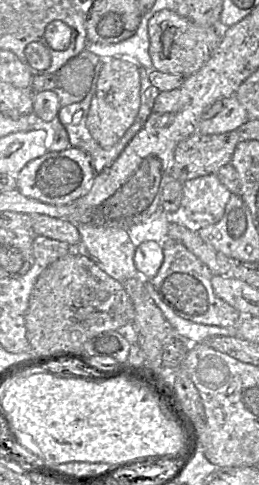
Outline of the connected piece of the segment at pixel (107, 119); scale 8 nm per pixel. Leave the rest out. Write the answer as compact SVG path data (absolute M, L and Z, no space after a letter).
M112 57L101 60L97 88L87 116L87 129L101 147L110 148L132 125L139 111L140 73L139 66L131 59Z

